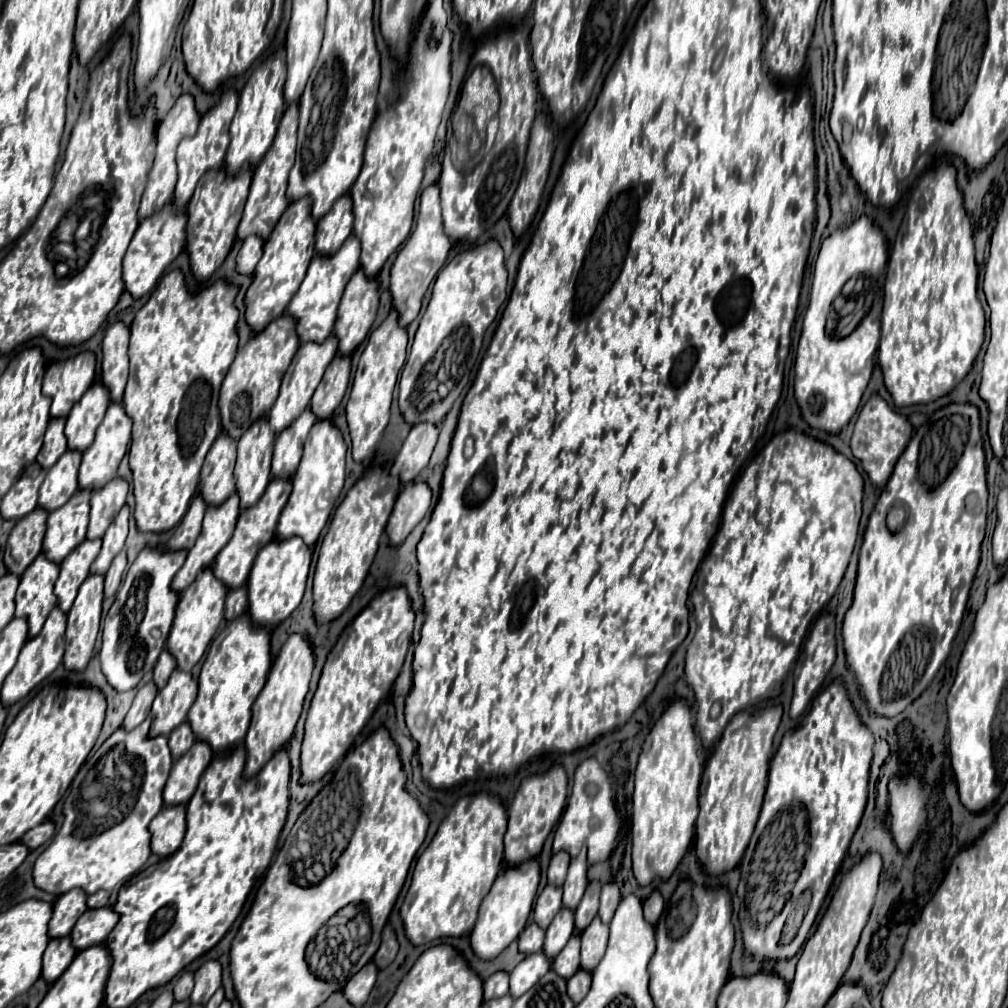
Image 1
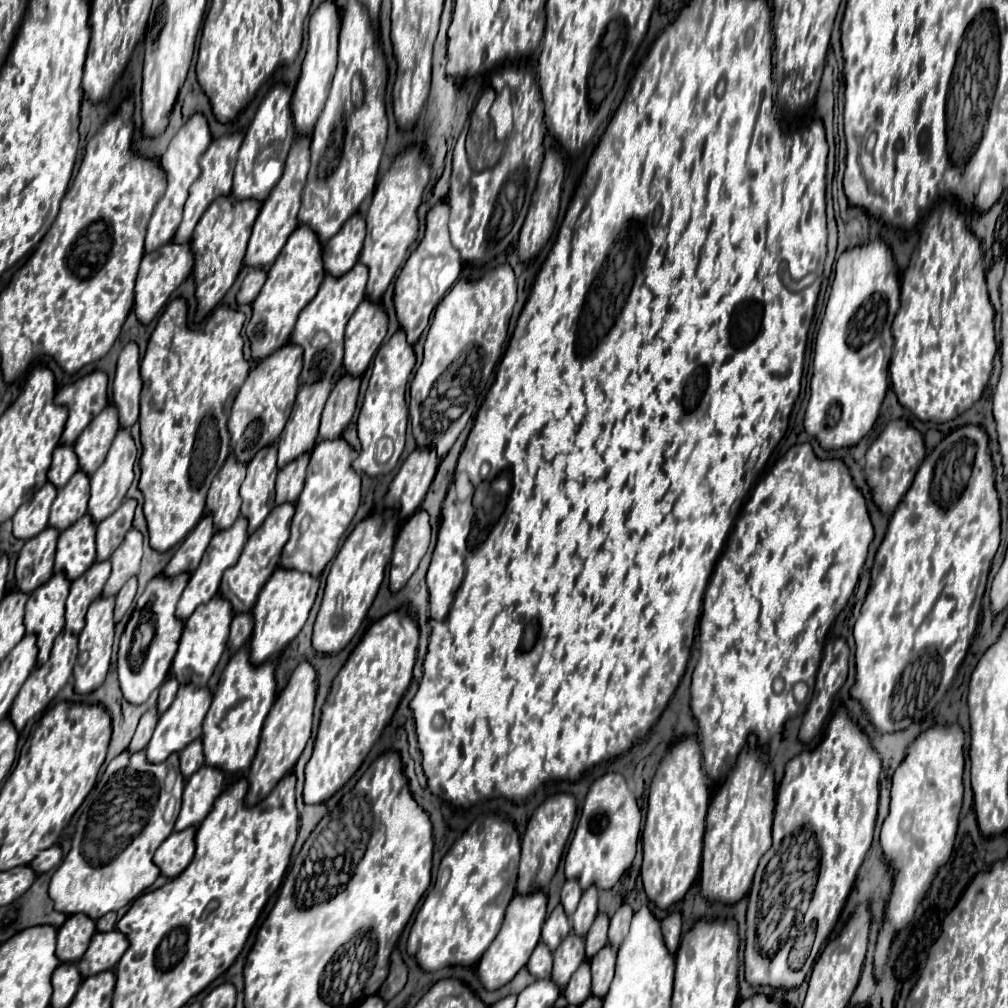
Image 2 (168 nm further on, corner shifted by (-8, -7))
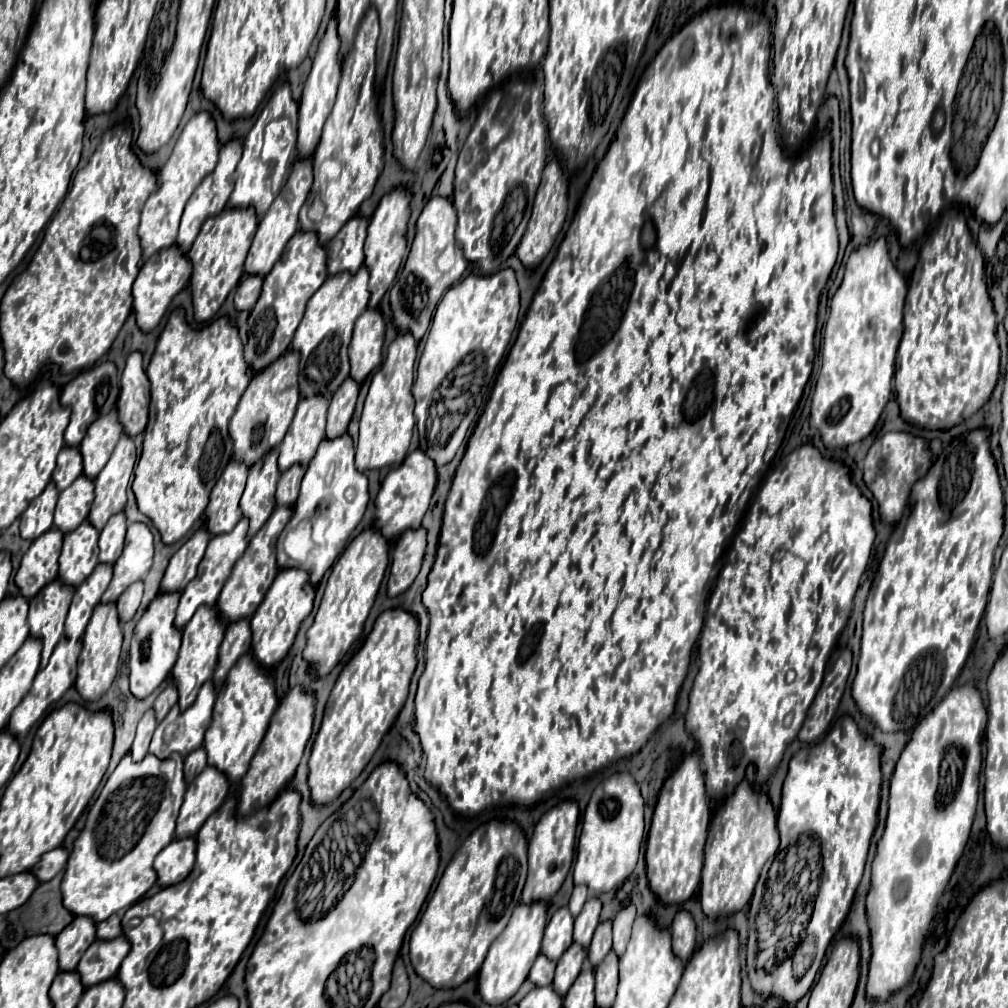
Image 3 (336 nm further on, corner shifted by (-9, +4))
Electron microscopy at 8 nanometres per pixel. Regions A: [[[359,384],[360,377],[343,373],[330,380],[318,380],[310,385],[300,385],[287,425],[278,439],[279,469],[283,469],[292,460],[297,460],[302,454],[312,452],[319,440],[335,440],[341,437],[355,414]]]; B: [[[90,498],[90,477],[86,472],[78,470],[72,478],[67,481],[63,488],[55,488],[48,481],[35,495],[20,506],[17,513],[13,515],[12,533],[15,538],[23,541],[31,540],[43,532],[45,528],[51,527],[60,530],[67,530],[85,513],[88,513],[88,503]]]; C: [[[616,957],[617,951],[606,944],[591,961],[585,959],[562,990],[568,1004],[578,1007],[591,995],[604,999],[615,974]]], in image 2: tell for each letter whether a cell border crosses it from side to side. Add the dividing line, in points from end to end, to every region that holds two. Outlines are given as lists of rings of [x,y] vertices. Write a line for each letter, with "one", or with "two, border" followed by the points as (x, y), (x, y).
A: two, border (337, 377), (321, 413), (317, 432), (319, 439)
B: two, border (58, 488), (49, 508), (48, 526)
C: two, border (589, 961), (591, 978), (592, 994)

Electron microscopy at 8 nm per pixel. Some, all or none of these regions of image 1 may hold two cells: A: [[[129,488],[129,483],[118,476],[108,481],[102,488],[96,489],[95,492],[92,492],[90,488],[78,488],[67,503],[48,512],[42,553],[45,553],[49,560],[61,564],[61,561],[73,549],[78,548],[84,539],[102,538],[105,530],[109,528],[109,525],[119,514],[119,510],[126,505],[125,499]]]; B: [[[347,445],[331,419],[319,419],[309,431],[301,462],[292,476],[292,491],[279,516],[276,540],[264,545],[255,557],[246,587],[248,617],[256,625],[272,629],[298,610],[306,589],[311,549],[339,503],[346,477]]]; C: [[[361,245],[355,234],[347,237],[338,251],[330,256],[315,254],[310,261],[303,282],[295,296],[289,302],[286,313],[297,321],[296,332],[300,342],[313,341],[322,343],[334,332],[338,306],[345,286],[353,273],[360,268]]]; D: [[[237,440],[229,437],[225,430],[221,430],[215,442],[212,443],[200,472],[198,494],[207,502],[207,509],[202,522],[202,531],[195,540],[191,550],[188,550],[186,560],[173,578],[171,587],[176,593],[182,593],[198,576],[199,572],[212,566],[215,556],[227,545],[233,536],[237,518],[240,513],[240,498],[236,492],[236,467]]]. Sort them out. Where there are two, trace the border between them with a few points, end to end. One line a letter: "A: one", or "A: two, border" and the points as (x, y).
A: two, border (92, 492), (89, 497), (86, 537)
B: two, border (276, 540), (295, 535), (311, 548)
C: one
D: two, border (235, 492), (219, 504), (207, 505)

